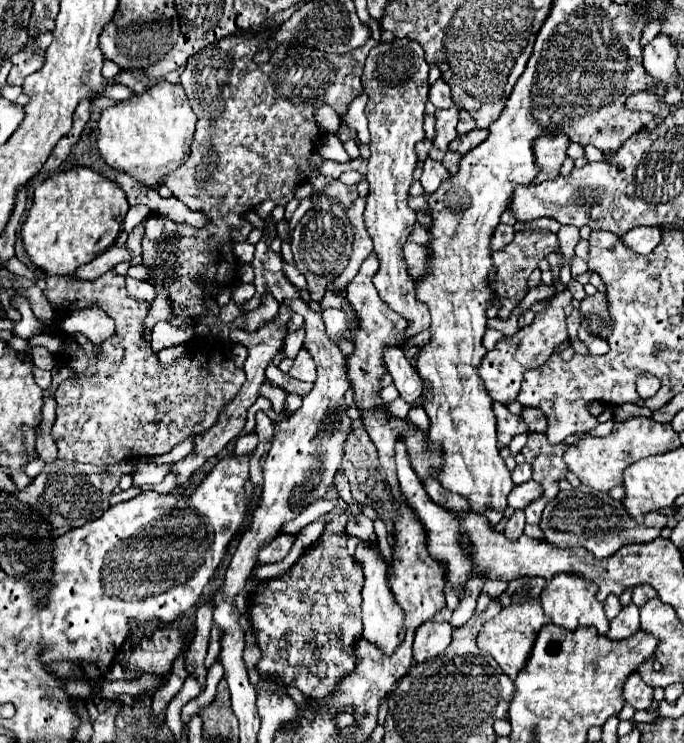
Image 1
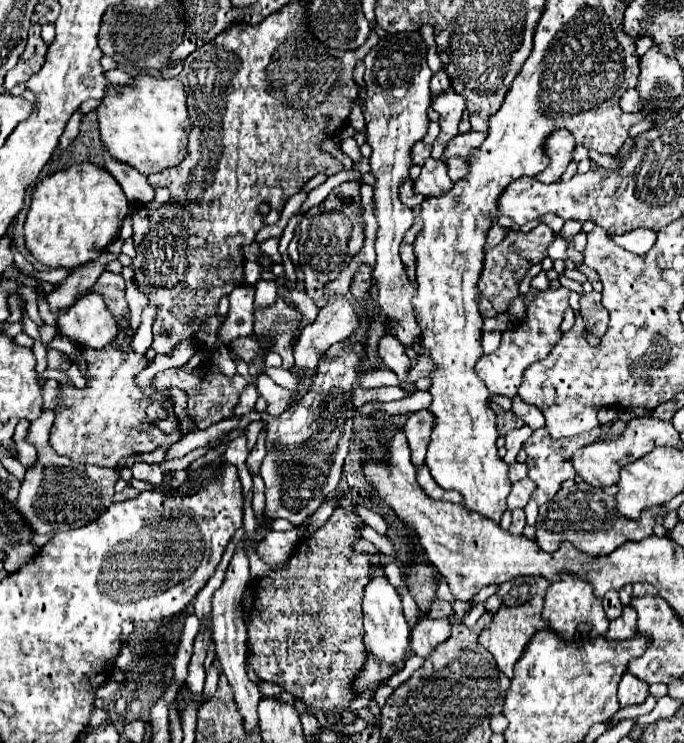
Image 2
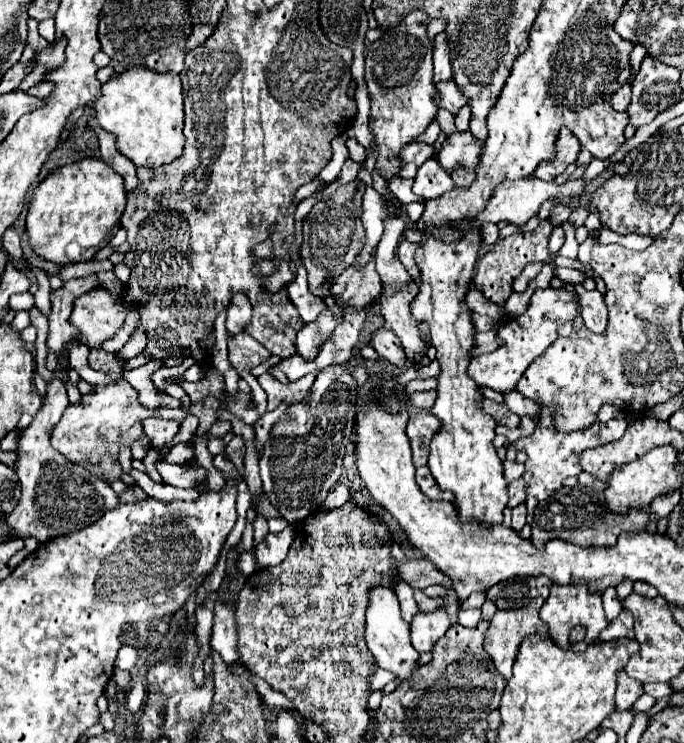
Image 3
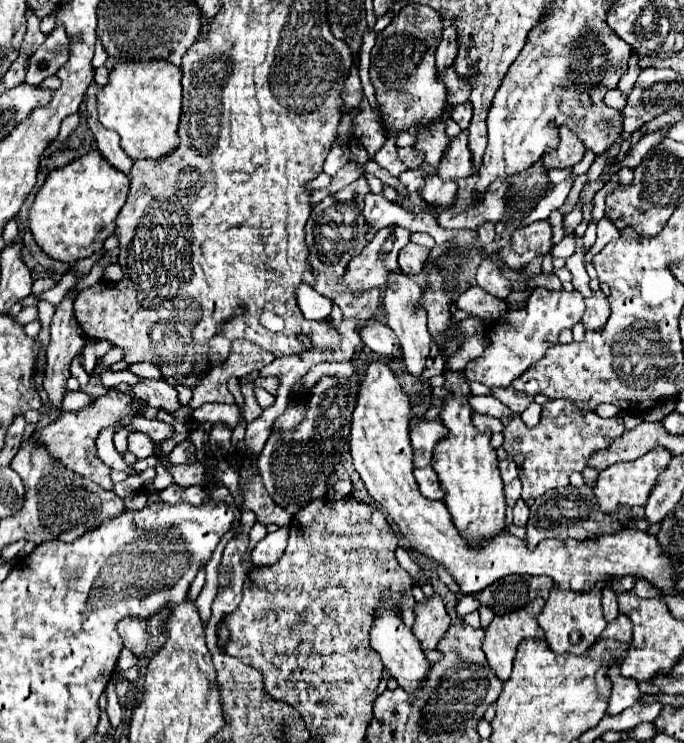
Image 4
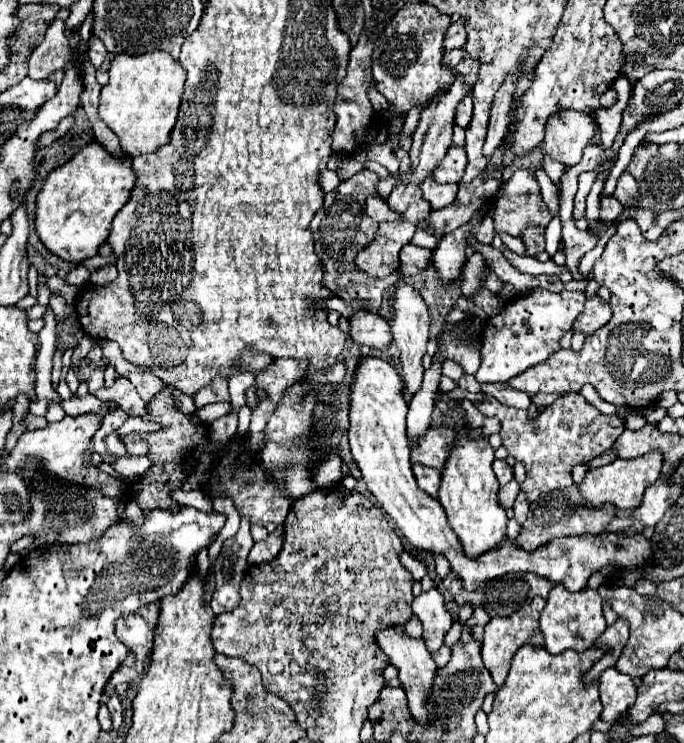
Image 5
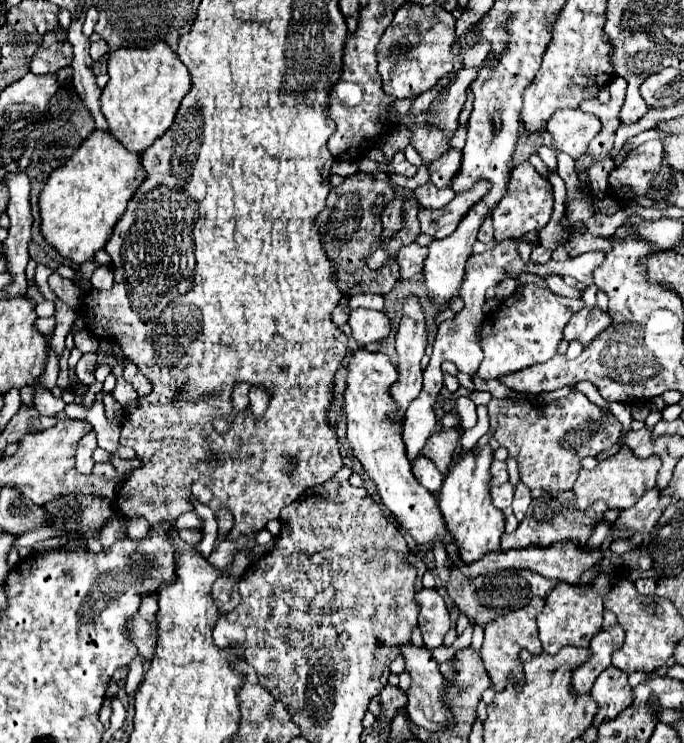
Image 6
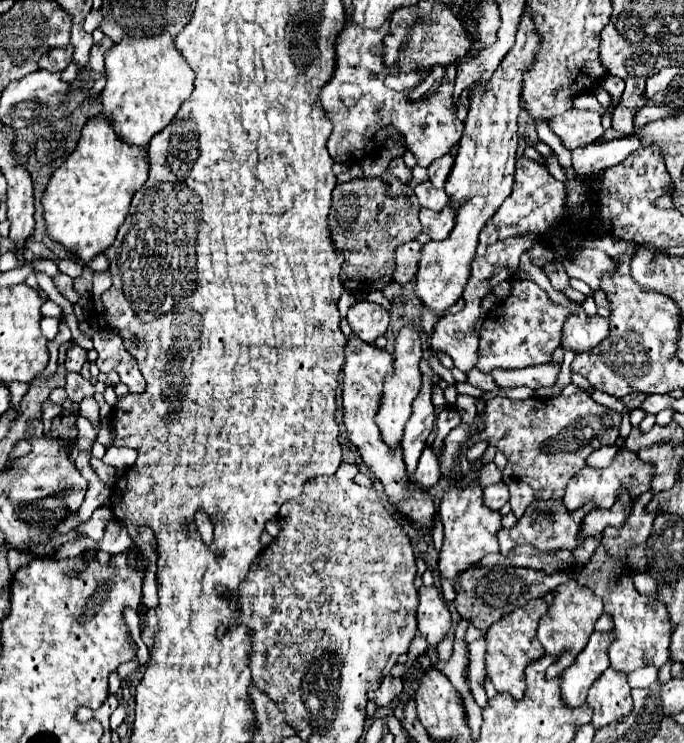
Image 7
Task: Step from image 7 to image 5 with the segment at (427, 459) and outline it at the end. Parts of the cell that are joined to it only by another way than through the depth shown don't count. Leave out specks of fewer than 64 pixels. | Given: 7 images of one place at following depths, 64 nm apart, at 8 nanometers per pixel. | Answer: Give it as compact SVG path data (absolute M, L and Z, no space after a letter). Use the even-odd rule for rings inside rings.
M418 462L412 466L412 470L414 470L414 476L418 480L418 486L426 494L430 494L432 498L436 498L438 496L438 486L440 486L440 472L434 470L434 468L430 468L430 466L422 466Z

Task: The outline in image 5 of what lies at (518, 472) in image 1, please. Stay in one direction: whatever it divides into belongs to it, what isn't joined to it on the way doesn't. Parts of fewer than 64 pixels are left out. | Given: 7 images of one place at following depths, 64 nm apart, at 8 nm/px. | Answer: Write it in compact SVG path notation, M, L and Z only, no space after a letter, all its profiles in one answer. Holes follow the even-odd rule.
M496 460L496 478L498 478L500 486L508 484L514 478L514 474L512 474L510 466L506 464L506 460Z

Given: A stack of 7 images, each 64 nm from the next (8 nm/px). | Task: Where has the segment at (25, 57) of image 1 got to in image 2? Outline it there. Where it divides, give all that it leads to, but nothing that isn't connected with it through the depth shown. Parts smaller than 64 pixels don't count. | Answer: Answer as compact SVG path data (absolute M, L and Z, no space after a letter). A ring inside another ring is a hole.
M32 24L30 34L28 34L28 44L26 44L22 58L4 78L4 92L10 92L16 84L26 82L32 74L36 74L42 68L44 58L46 58L46 48L48 44L40 38L40 26Z

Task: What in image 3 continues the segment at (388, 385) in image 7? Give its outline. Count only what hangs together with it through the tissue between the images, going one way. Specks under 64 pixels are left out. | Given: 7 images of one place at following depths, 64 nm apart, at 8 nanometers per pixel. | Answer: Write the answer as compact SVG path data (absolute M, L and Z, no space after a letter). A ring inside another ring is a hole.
M390 204L392 210L390 212L398 212L398 218L390 218L386 222L386 230L382 234L382 240L378 242L376 246L376 270L382 278L382 294L380 294L380 312L386 320L386 326L390 326L394 330L394 334L400 338L402 346L404 346L404 352L406 352L406 360L412 368L420 366L420 356L426 356L430 344L426 342L426 324L422 322L416 322L410 314L410 302L416 298L418 294L418 284L410 278L410 274L406 274L404 266L394 258L394 248L396 244L400 242L400 236L406 228L406 222L408 222L408 216L404 210L400 210L396 204Z

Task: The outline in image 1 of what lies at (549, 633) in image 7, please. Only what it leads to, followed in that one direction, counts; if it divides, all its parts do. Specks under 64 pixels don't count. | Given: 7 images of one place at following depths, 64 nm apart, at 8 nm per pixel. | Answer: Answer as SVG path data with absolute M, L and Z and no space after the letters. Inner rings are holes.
M556 574L552 580L548 580L546 590L542 590L542 594L540 594L544 614L550 618L552 624L562 626L570 632L574 632L578 626L594 626L598 630L598 634L606 634L608 632L608 620L604 616L602 604L594 596L596 590L598 590L598 586L594 586L594 582L586 582L586 578L582 578L582 576Z

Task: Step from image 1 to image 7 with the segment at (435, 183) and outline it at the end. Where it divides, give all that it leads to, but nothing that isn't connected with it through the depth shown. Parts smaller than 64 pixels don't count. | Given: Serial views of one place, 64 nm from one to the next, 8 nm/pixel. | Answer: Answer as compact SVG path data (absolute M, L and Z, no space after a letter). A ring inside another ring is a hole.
M422 182L414 188L420 206L422 208L430 208L430 210L444 210L444 206L448 204L448 194L444 190L434 190L434 186L430 182Z

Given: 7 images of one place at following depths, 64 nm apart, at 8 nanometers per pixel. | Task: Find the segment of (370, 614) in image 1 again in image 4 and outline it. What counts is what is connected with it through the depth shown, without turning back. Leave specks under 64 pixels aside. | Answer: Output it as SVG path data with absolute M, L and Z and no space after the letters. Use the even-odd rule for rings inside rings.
M378 606L378 618L374 620L374 626L370 630L370 646L380 654L386 670L390 670L392 678L396 678L398 686L402 686L408 694L416 692L422 682L426 680L432 664L426 660L426 654L420 646L420 640L414 638L412 630L408 630L404 626L404 622L400 620L398 612L394 610L394 606Z

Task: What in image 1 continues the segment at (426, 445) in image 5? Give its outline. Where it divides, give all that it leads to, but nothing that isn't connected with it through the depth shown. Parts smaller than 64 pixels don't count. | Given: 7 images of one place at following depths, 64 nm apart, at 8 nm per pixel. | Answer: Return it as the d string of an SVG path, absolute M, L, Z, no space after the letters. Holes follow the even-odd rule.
M418 406L418 408L412 408L412 412L408 414L408 418L406 418L412 426L416 426L418 430L422 430L422 432L428 432L428 428L430 428L430 420L428 420L428 414L424 412L424 408L422 406Z

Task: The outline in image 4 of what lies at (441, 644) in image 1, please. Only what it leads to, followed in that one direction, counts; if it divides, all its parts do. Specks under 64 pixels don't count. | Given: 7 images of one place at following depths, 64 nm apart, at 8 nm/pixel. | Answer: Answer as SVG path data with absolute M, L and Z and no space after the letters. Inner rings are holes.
M432 594L426 602L416 602L414 606L416 624L414 636L422 642L424 650L436 650L438 642L450 628L450 616L438 594Z

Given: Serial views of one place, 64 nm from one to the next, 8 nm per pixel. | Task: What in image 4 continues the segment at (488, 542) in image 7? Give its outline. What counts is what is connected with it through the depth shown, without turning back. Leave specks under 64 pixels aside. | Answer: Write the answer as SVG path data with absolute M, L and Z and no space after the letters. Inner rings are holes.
M446 372L446 384L448 390L452 390L456 396L446 400L446 408L440 412L440 418L444 426L448 428L446 440L438 442L436 446L436 460L432 462L432 468L438 474L440 488L444 494L444 504L448 506L448 512L452 516L454 526L458 532L472 544L482 542L498 536L506 526L506 502L504 502L504 484L498 474L498 460L496 452L490 446L490 432L482 434L472 424L472 408L468 406L470 388L466 384L464 374L460 372Z

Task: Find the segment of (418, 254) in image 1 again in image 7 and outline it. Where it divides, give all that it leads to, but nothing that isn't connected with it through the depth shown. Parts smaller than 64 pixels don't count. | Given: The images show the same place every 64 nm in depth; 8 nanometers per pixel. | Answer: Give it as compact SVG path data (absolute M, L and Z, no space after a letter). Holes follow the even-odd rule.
M414 240L414 242L406 242L406 244L400 244L394 252L394 258L396 258L396 270L392 274L392 280L398 282L398 284L408 284L412 278L414 278L414 270L416 270L416 264L418 264L418 250L422 246Z

